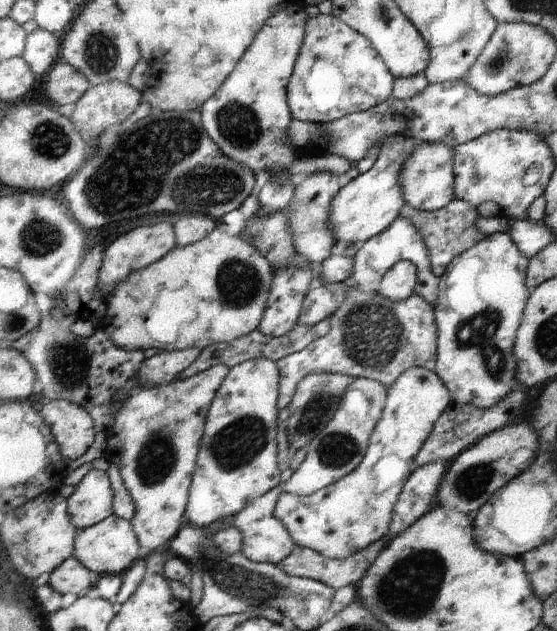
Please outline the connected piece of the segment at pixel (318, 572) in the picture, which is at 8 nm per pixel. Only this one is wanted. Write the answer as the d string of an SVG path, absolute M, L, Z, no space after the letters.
M384 536L380 540L370 543L366 548L363 548L361 551L345 559L329 559L318 551L296 545L291 550L291 553L286 558L282 559L279 567L286 574L320 581L331 586L335 590L348 585L356 587L361 578L366 574L366 571L372 566L372 563L378 558L378 555L389 545L389 541L389 538Z

